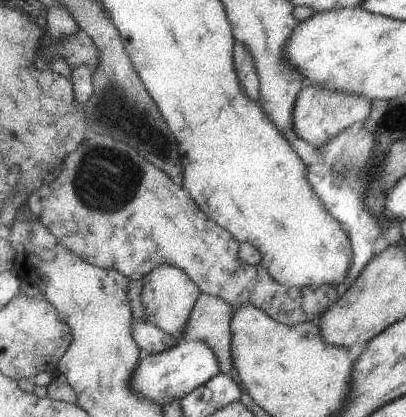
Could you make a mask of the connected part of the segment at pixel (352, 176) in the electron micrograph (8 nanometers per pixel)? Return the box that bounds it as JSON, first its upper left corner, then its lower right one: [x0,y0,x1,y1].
[308,124,388,298]

